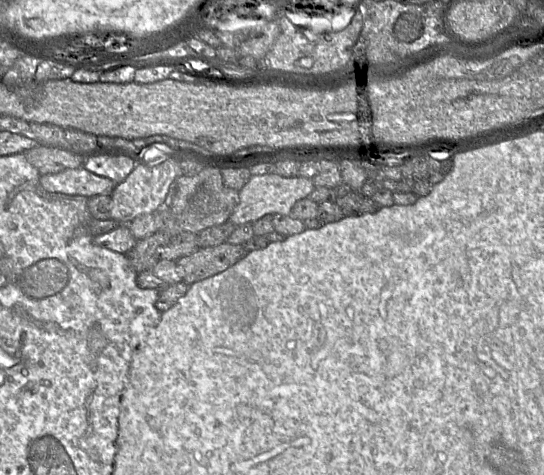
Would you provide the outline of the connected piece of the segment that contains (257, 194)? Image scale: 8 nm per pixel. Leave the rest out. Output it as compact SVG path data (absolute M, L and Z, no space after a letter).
M276 173L253 175L239 191L239 203L228 221L235 226L240 226L253 223L267 214L289 215L294 204L307 198L314 189L312 179L306 177L284 177Z

